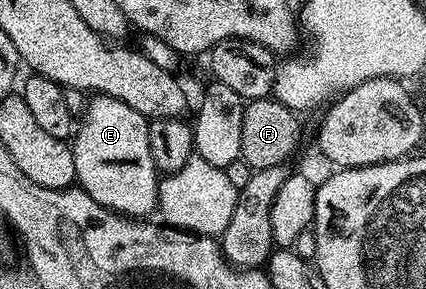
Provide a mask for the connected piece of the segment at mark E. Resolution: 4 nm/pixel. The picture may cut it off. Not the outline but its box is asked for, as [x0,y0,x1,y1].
[72,95,160,218]

